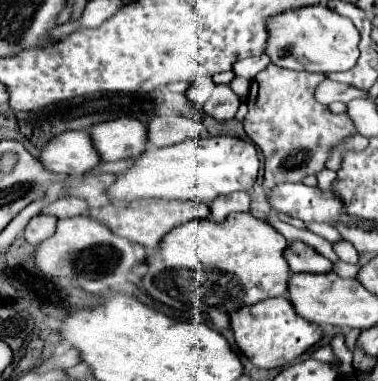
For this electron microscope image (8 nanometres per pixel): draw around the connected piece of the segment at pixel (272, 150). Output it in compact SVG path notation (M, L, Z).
M269 64L251 82L247 96L249 112L243 120L243 126L247 136L261 148L265 156L263 186L267 190L271 190L275 184L301 182L303 176L321 172L329 160L331 148L357 134L347 114L333 114L329 106L323 106L315 100L315 88L321 80L325 80L325 74L295 72Z

